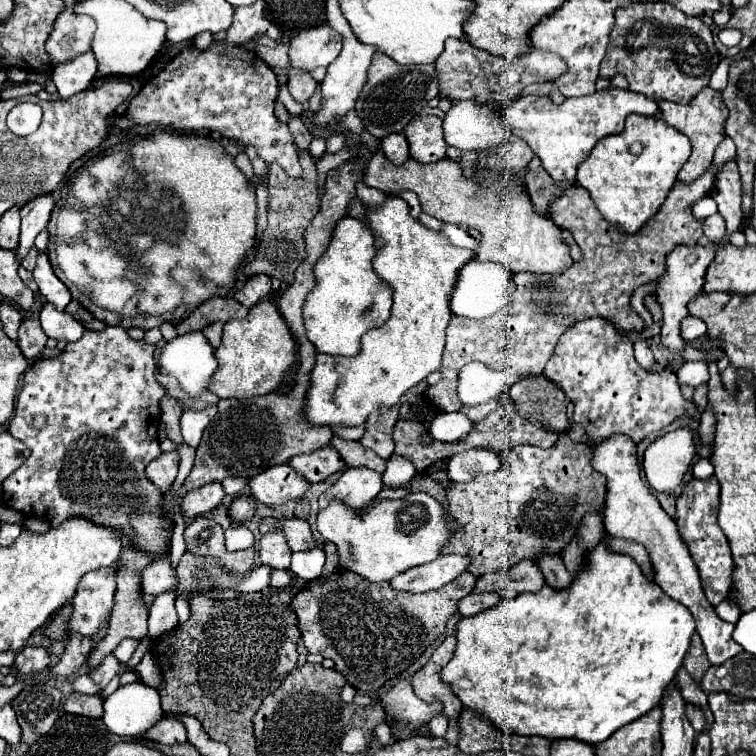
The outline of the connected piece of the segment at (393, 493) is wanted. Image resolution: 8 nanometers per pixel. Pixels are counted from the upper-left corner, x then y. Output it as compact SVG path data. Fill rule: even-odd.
M382 488L380 494L374 498L374 502L380 500L396 500L396 498L404 498L406 494L410 494L408 488Z

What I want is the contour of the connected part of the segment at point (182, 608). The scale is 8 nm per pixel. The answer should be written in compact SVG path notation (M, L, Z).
M183 592L182 594L177 595L175 607L178 613L180 624L188 620L190 616L190 608L188 601L186 600L186 596L190 596L190 594L192 594L192 592Z

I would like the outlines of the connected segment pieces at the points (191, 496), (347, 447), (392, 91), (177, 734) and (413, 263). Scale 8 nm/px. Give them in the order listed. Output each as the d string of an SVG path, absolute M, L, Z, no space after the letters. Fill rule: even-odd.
M206 484L202 488L188 492L182 498L180 506L182 506L182 512L184 512L186 518L194 518L194 516L200 516L200 514L210 512L216 506L220 506L222 498L224 498L222 484Z
M334 436L332 446L340 452L346 466L366 466L366 468L372 468L372 470L376 470L380 474L386 468L386 460L382 460L378 454L374 454L374 450L364 448L360 442L342 440L342 438Z
M376 52L372 58L372 66L368 70L368 82L356 102L356 112L360 114L366 130L376 136L384 138L392 132L402 132L406 124L410 124L420 110L438 96L438 74L434 64L426 66L402 66L396 64L386 54Z
M166 716L160 722L156 722L142 738L152 740L152 742L160 742L160 744L182 744L186 742L186 728L180 720Z
M388 196L382 206L376 210L366 210L368 226L372 232L384 238L384 246L376 252L374 270L380 278L394 290L392 316L382 328L372 328L362 338L362 352L354 358L344 356L326 356L318 354L316 366L312 370L312 384L306 396L306 420L318 426L332 424L348 424L358 426L368 420L368 416L378 408L390 408L398 404L400 396L424 380L430 372L436 372L442 362L442 350L446 340L446 326L452 318L450 310L450 294L456 286L456 276L460 266L474 258L472 250L458 248L448 242L442 232L430 230L410 216L408 204L398 196Z

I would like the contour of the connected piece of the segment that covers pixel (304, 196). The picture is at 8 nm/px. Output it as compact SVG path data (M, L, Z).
M300 152L300 164L304 174L300 178L292 178L278 164L268 170L268 188L270 188L270 208L268 208L268 228L264 230L256 256L250 264L244 266L244 276L250 278L254 274L266 274L270 278L278 278L282 284L290 284L296 268L306 258L304 248L304 232L312 224L312 218L318 212L318 186L316 186L316 160L308 152Z

